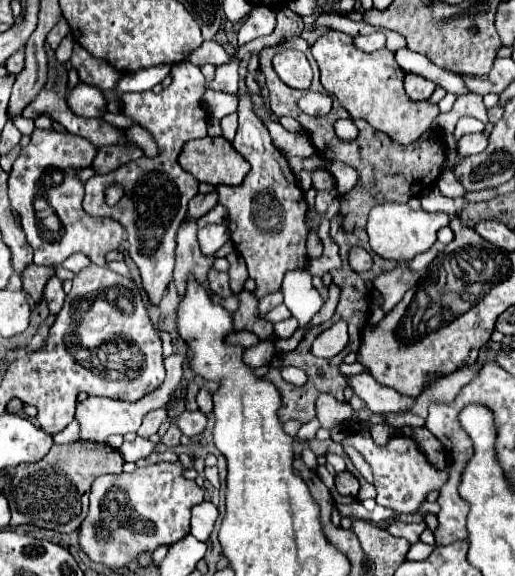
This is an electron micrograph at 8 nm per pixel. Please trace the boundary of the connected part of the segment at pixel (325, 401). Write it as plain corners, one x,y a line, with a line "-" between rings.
330,394
318,396
316,410
318,410
318,420
320,420
322,428
328,428
328,430
334,426
340,426
342,422
346,422
350,418
358,418
360,422
364,422
364,418
368,418
368,414
372,414
372,410
368,410
366,406
360,410
352,410
352,406
348,402
338,402

